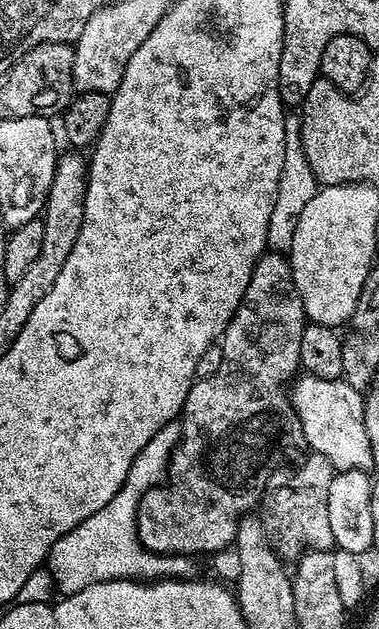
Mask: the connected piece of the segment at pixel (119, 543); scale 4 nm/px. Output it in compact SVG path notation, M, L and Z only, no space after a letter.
M182 422L167 423L157 433L153 433L153 441L137 453L129 473L125 477L125 485L109 501L109 505L99 507L93 517L85 517L81 525L69 529L65 537L61 537L47 554L45 567L51 571L55 590L66 597L85 589L89 585L97 585L101 581L114 579L134 579L136 581L154 581L164 577L187 577L192 574L192 560L186 555L156 555L148 551L139 542L135 519L138 516L138 505L145 493L159 486L168 478L171 466L171 455L181 441Z

